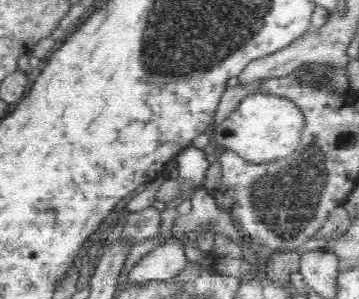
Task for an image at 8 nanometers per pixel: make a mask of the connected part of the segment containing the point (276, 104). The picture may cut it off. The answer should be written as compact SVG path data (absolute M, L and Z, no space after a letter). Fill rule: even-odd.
M256 92L244 97L228 119L216 125L213 133L218 144L225 145L227 150L235 151L250 163L259 164L274 162L296 151L304 126L303 111L291 99Z

